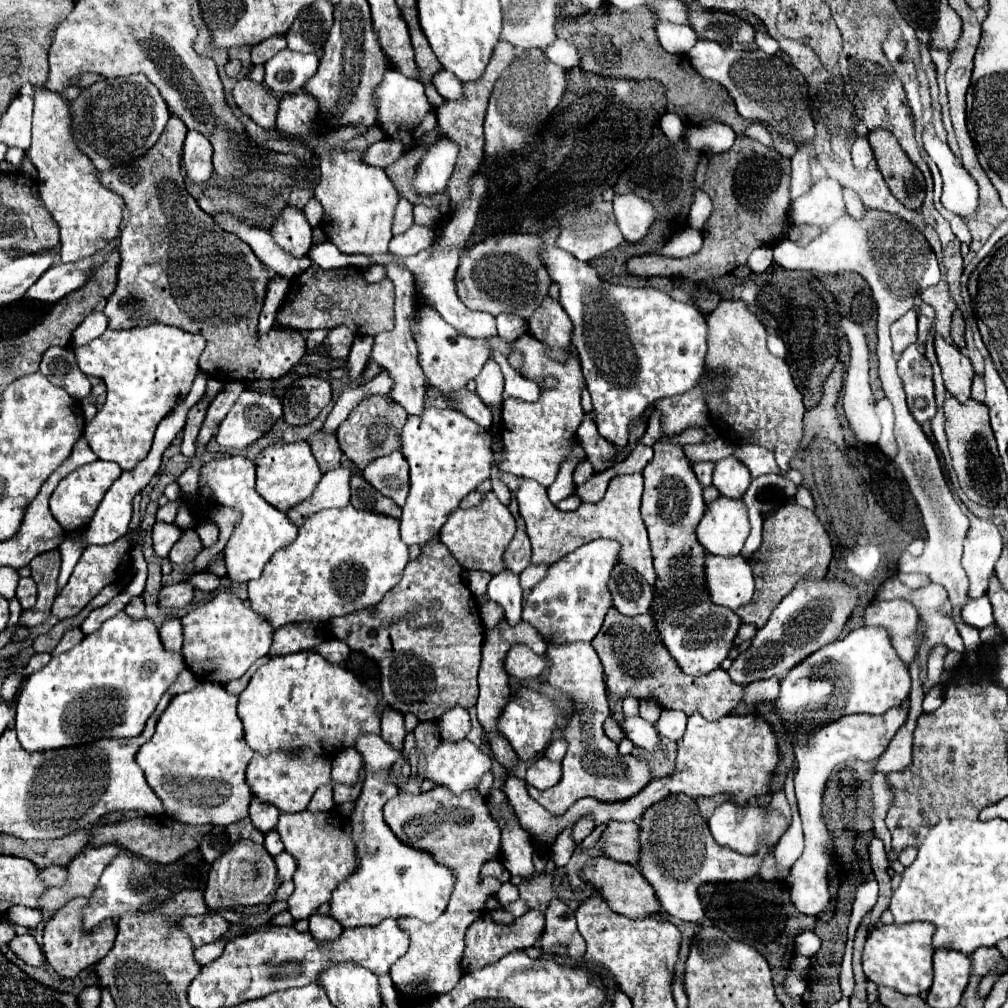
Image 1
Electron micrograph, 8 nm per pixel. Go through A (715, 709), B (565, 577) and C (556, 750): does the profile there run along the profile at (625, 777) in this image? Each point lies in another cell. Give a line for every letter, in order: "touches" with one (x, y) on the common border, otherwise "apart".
A: touches (601, 665)
B: touches (569, 643)
C: touches (566, 751)

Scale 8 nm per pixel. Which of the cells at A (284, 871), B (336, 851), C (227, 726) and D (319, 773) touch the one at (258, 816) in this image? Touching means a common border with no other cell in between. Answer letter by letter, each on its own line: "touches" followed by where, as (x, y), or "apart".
A: apart
B: touches (277, 820)
C: touches (249, 806)
D: touches (267, 803)

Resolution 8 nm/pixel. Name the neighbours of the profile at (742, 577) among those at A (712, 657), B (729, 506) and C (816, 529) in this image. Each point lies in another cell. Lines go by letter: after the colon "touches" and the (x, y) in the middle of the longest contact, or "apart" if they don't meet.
A: touches (707, 590)
B: touches (720, 555)
C: touches (754, 586)

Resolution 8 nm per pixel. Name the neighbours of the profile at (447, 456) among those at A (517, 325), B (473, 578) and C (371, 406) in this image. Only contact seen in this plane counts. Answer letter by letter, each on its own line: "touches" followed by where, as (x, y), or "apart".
A: apart
B: apart
C: touches (400, 432)

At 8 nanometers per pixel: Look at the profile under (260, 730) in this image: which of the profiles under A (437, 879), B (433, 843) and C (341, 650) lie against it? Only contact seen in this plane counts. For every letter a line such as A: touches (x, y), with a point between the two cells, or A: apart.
A: touches (363, 734)
B: apart
C: touches (327, 659)

